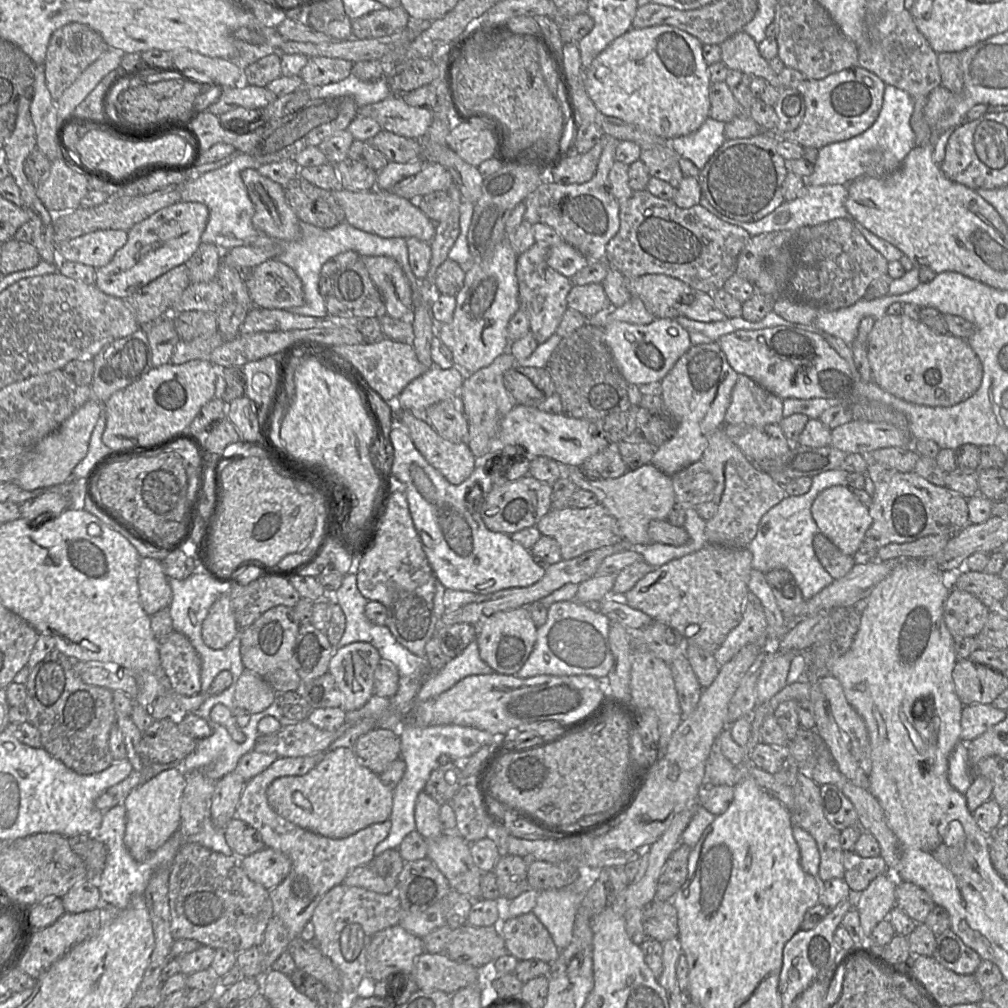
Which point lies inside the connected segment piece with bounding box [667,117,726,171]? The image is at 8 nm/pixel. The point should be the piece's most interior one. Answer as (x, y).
(698, 147)

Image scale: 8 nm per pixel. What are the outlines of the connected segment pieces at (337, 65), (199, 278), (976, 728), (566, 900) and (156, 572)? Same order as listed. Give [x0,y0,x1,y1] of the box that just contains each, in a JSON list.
[[299,57,353,86],[185,243,223,283],[960,704,1006,744],[532,867,600,951],[138,558,172,616]]

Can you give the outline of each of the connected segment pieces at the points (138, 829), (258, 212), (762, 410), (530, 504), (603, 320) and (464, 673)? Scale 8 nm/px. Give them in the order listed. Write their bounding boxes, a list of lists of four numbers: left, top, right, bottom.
[[123,768,185,862],[241,168,300,241],[725,374,783,426],[478,475,552,536],[587,296,655,328],[416,641,495,702]]

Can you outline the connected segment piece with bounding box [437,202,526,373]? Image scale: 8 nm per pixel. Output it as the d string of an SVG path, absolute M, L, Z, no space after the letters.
M524 202L519 203L506 221L505 237L496 246L492 258L481 264L473 264L467 270L464 284L456 295L453 319L447 324L437 324L437 336L450 349L455 365L474 373L490 365L499 355L508 350L508 324L520 309L516 264L518 255L513 250L508 236L523 221L526 211Z

